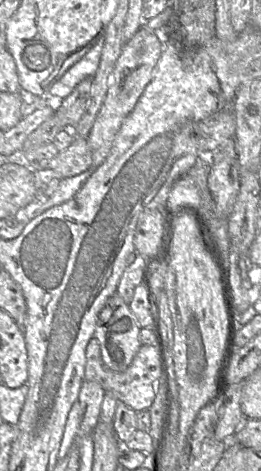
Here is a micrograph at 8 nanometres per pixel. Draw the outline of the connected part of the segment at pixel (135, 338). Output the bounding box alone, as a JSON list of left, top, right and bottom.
[93,293,142,371]

